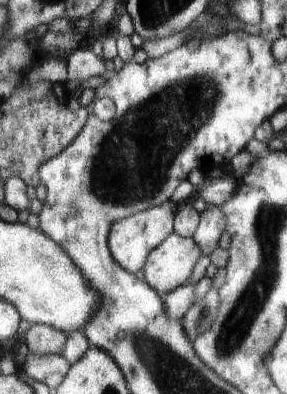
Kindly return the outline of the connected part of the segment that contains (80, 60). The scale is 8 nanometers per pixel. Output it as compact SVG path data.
M82 46L76 50L68 60L68 84L67 87L75 87L79 82L85 83L95 77L108 79L112 74L107 72L104 58L93 53L89 46Z

